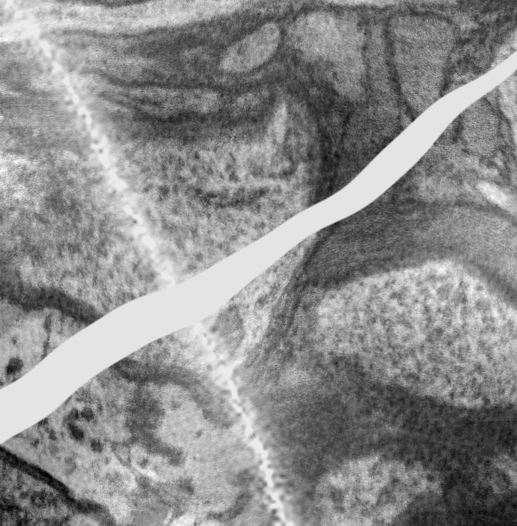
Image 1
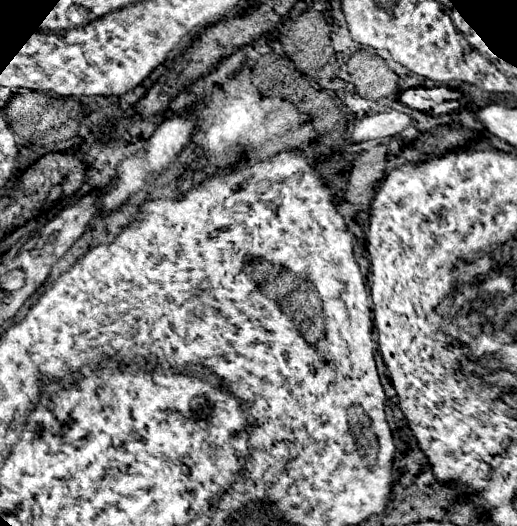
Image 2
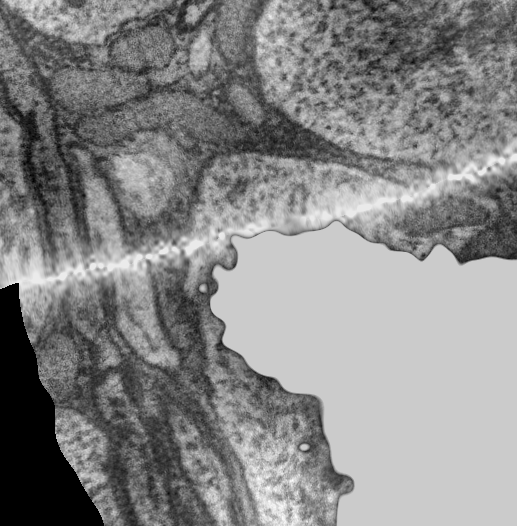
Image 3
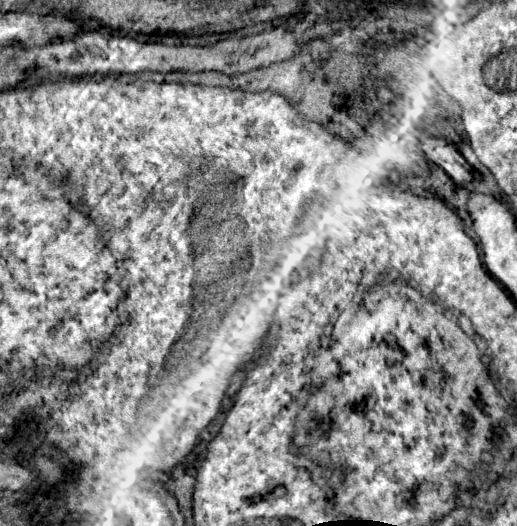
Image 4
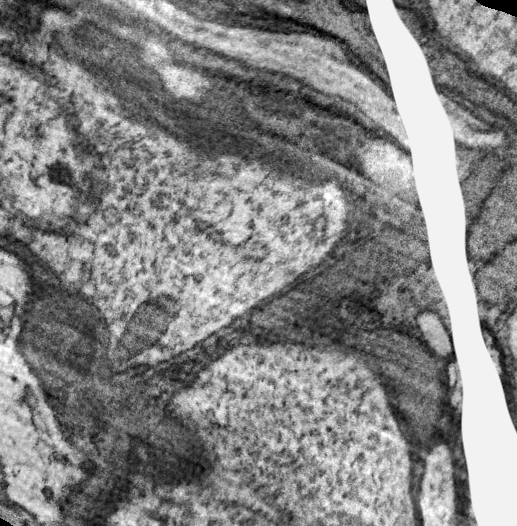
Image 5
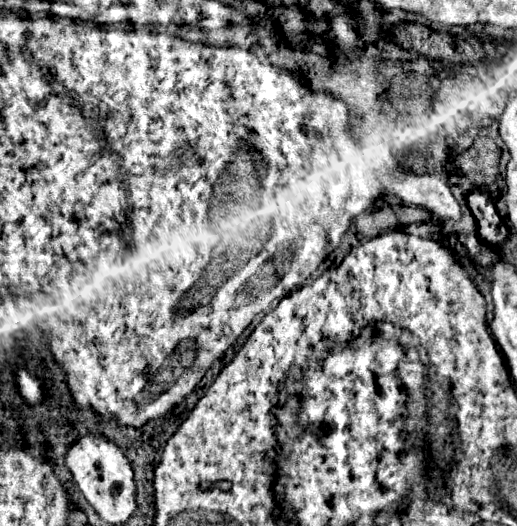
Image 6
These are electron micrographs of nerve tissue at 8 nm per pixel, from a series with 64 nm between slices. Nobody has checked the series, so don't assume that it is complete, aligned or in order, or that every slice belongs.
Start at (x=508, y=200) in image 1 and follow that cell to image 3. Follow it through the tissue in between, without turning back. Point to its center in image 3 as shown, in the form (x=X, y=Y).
(x=198, y=61)

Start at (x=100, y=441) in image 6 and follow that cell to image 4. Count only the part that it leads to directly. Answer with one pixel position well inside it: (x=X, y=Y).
(x=151, y=519)

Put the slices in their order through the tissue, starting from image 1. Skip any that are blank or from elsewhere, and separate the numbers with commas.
1, 5, 3, 2, 6, 4

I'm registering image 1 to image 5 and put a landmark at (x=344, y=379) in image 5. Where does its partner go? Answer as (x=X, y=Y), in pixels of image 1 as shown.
(x=436, y=275)

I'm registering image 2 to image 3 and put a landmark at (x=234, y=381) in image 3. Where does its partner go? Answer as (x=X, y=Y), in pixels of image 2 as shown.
(x=104, y=283)

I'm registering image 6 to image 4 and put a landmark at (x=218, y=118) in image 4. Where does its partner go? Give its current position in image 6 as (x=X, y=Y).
(x=274, y=97)

